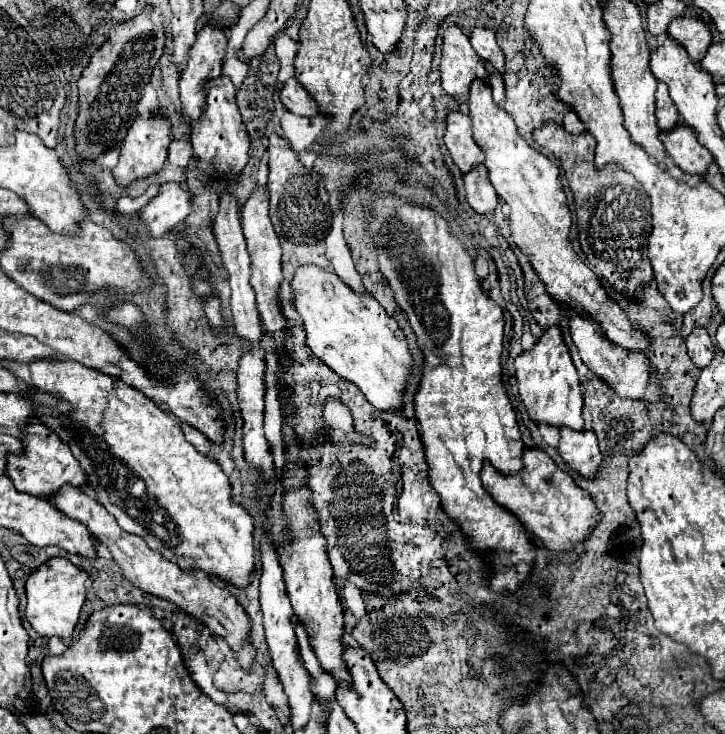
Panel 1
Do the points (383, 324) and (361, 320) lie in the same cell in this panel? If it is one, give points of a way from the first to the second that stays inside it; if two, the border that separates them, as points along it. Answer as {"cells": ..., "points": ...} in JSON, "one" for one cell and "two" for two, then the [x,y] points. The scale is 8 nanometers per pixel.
{"cells":"one","points":[[372,322]]}

